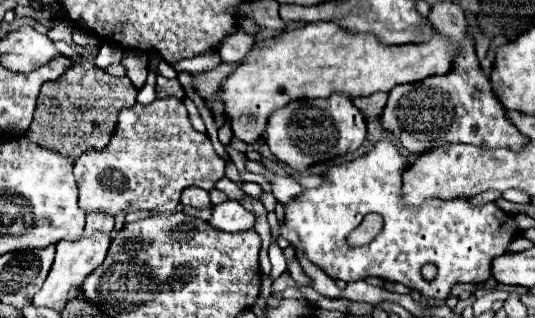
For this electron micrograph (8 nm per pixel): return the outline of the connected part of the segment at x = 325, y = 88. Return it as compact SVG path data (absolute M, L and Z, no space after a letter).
M319 21L283 31L251 47L235 73L223 81L217 97L223 103L223 117L229 121L233 135L253 145L263 137L271 113L293 99L327 99L333 93L353 99L377 91L389 93L395 85L449 73L455 55L455 45L437 33L427 43L383 47L371 33L355 35L331 21Z

